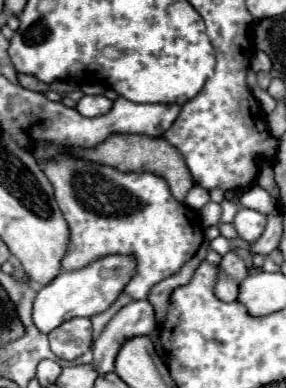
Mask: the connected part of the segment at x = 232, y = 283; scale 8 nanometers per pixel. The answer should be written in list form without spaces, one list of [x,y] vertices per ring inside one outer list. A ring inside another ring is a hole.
[[[228,252],[226,256],[222,256],[222,262],[220,262],[220,274],[214,288],[216,296],[222,302],[234,302],[238,298],[238,284],[246,276],[248,276],[248,270],[244,260],[238,254]]]

